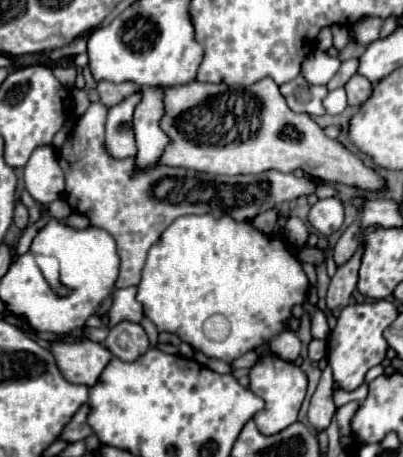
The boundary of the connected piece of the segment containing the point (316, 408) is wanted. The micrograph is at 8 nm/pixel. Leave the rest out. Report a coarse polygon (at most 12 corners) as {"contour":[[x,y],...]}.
{"contour":[[325,370],[311,398],[309,424],[327,430],[337,406],[333,380]]}

